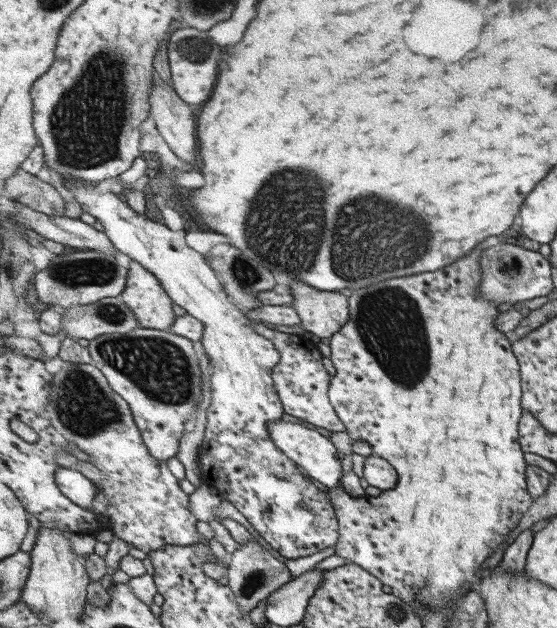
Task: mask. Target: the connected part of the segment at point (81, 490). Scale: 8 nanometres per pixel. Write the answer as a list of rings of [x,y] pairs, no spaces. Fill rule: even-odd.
[[[60,467],[57,473],[57,480],[60,488],[64,489],[64,494],[83,508],[95,508],[95,498],[97,485],[91,478],[87,478],[83,472],[78,469]]]

